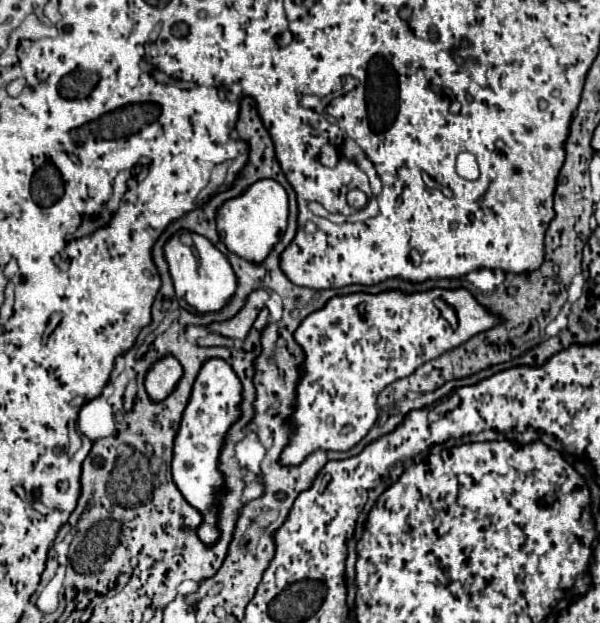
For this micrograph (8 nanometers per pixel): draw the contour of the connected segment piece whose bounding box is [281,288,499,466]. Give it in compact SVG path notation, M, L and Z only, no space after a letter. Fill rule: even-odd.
M459 288L459 290L429 290L429 292L417 292L417 330L363 330L371 324L371 316L361 316L357 310L357 300L367 298L361 294L349 294L349 296L335 296L331 298L321 310L309 314L301 326L295 332L295 340L301 344L305 350L305 366L303 366L303 376L297 384L297 410L293 414L293 424L295 424L295 434L291 436L289 446L281 454L283 464L297 466L301 464L301 458L309 456L315 450L343 450L343 448L353 448L365 434L373 428L377 422L377 396L379 392L391 384L393 380L405 378L413 374L421 364L425 364L431 358L441 356L445 350L457 348L463 342L467 342L471 336L485 332L493 328L499 318L493 316L487 308L483 308L469 290ZM433 298L443 298L455 312L459 326L457 330L451 328L451 324L441 316L439 308L433 304Z

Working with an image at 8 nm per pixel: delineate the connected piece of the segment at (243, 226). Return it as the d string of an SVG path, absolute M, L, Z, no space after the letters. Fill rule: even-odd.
M273 180L255 182L245 194L239 198L227 200L217 216L217 230L227 250L245 258L247 262L261 264L273 246L279 242L281 232L287 228L289 218L289 198L285 188Z

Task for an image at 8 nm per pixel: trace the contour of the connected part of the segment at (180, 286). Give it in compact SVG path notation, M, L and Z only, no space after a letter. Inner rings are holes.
M191 234L191 238L193 238L193 244L199 250L200 260L196 263L191 248L185 246L177 236L173 236L165 244L165 258L169 262L169 270L171 270L171 278L173 278L173 284L175 284L177 300L179 300L181 308L195 310L197 314L219 312L223 306L227 306L227 302L235 294L237 276L235 276L229 260L225 258L225 254L221 254L207 238L203 238L199 234Z

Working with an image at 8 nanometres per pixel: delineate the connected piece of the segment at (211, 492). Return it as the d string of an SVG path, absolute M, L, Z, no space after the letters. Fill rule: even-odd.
M207 360L195 380L191 400L183 412L181 428L175 438L173 448L173 480L181 490L183 498L201 514L203 522L197 528L197 538L205 546L213 546L219 542L219 512L221 500L219 492L225 492L225 476L219 470L219 454L225 444L227 430L241 418L241 380L233 372L233 368L223 360Z

